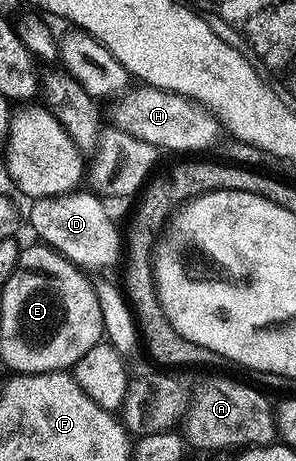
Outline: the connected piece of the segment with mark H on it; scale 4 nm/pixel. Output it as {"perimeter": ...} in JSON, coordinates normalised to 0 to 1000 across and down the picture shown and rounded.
{"perimeter":[[[510,187],[436,189],[402,213],[382,215],[375,275],[405,286],[507,308],[530,325],[554,321],[568,330],[608,334],[676,334],[730,304],[750,280],[730,256],[662,219],[608,208],[595,200],[564,200]]]}

